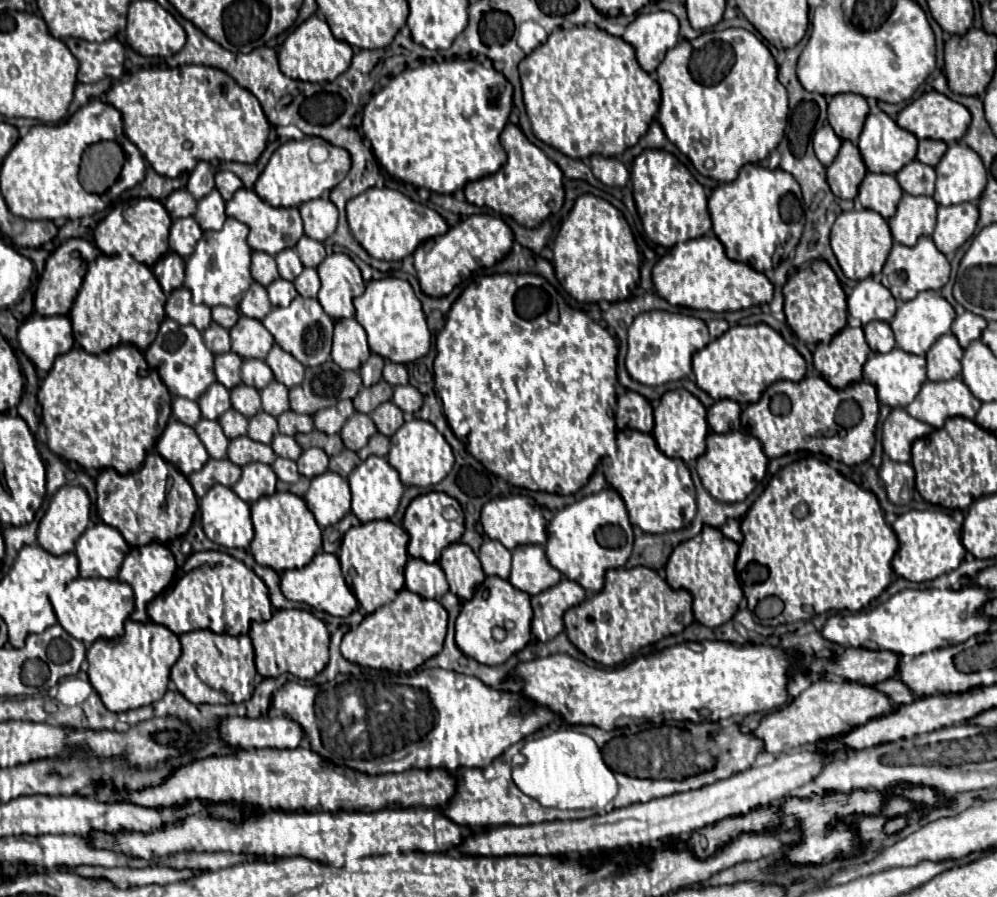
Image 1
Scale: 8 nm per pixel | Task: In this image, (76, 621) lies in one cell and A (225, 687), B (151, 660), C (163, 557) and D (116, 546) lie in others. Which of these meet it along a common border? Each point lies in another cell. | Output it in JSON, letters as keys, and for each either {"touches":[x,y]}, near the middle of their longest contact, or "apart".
{"A":"apart","B":{"touches":[111,638]},"C":{"touches":[132,592]},"D":{"touches":[98,577]}}

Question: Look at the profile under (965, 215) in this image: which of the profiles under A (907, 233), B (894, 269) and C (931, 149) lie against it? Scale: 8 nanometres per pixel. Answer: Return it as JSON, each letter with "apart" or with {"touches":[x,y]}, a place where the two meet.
{"A":{"touches":[935,221]},"B":{"touches":[938,248]},"C":"apart"}

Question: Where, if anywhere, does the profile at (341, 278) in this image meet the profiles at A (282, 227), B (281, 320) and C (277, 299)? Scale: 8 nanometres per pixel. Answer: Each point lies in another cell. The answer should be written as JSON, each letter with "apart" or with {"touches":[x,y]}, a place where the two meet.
{"A":"apart","B":{"touches":[324,309]},"C":"apart"}

